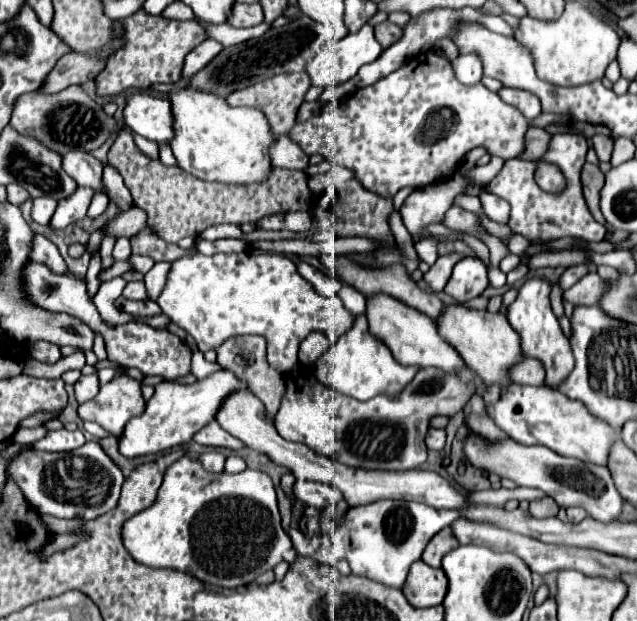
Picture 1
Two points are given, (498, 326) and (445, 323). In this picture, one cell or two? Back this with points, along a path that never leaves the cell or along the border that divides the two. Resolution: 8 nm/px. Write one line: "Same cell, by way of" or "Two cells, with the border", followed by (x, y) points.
Same cell, by way of (472, 333)

